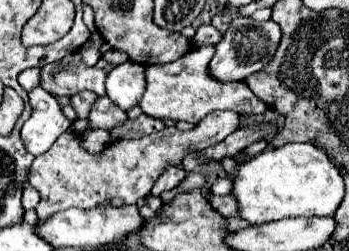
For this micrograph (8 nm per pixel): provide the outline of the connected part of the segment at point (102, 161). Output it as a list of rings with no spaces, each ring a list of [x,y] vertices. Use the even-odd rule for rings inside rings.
[[[212,112],[188,132],[182,132],[175,126],[168,126],[156,134],[138,140],[110,142],[98,154],[90,154],[82,146],[82,138],[68,130],[50,148],[50,152],[34,158],[28,172],[30,186],[40,192],[40,204],[36,206],[38,222],[46,222],[50,216],[70,206],[94,208],[98,204],[112,202],[114,198],[120,198],[124,204],[136,204],[140,198],[150,194],[156,178],[164,172],[168,164],[178,166],[182,162],[190,146],[196,150],[204,150],[208,146],[220,144],[238,126],[240,126],[240,114]]]

